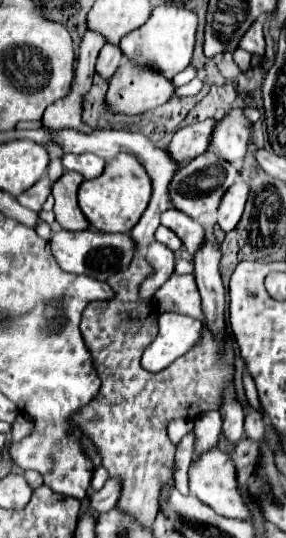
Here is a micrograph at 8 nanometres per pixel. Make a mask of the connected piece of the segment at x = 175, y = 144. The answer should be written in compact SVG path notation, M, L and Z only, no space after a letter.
M206 119L202 123L182 127L174 133L166 151L170 153L170 157L174 157L174 161L178 161L178 167L186 165L186 161L192 161L194 157L198 157L198 153L204 153L208 149L214 123L216 119Z

